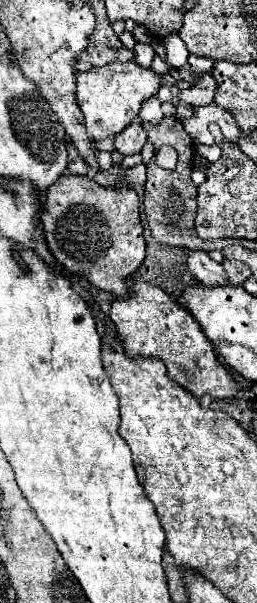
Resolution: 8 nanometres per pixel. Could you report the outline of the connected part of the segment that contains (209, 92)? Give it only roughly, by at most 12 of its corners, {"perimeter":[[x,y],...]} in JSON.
{"perimeter":[[202,75],[190,89],[180,91],[178,99],[192,105],[214,103],[216,81]]}

